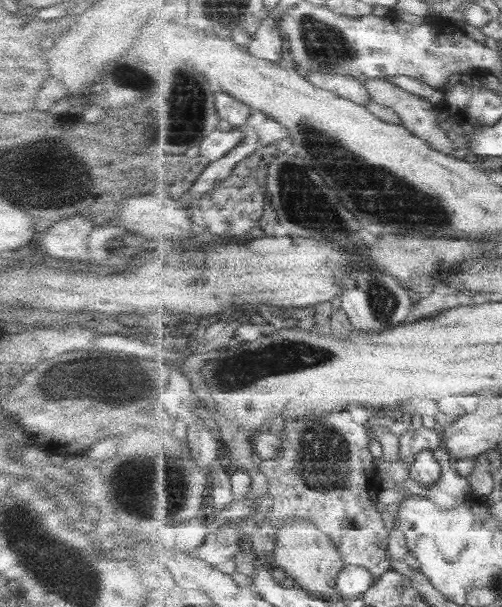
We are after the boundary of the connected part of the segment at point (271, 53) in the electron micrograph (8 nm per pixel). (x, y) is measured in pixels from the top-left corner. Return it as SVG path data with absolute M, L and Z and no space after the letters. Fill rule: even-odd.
M273 16L267 17L248 45L253 57L279 63L283 58L283 37Z

